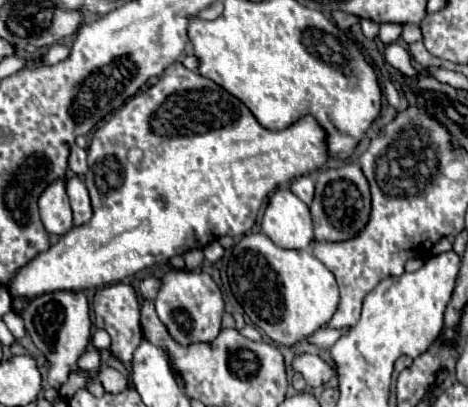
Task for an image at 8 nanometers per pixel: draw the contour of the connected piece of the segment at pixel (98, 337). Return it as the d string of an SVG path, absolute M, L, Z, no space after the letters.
M97 329L91 337L91 343L98 349L109 349L111 338L105 330Z

